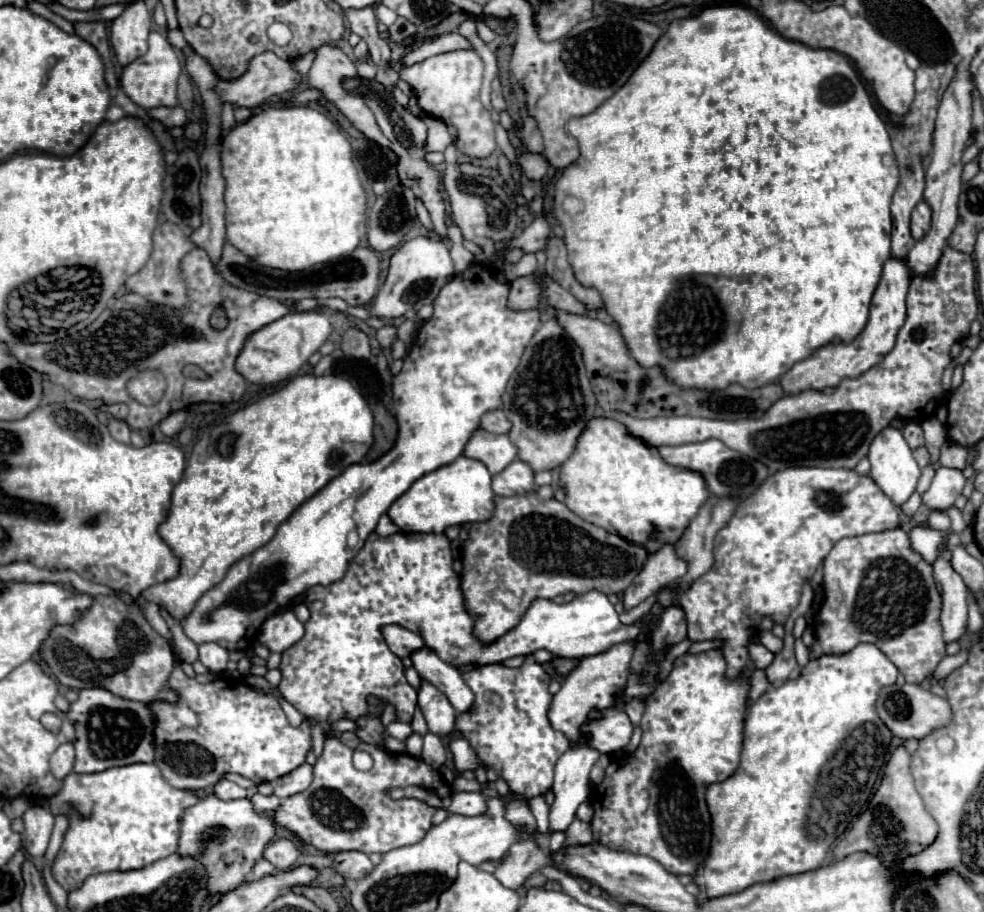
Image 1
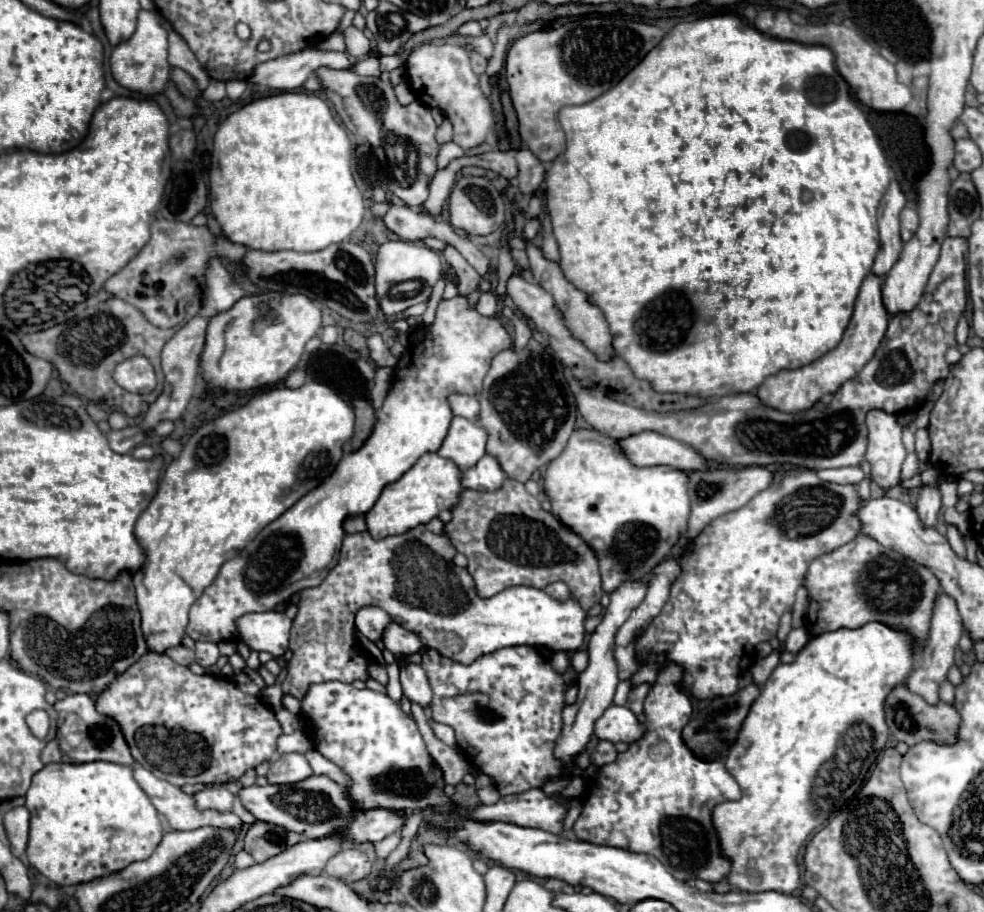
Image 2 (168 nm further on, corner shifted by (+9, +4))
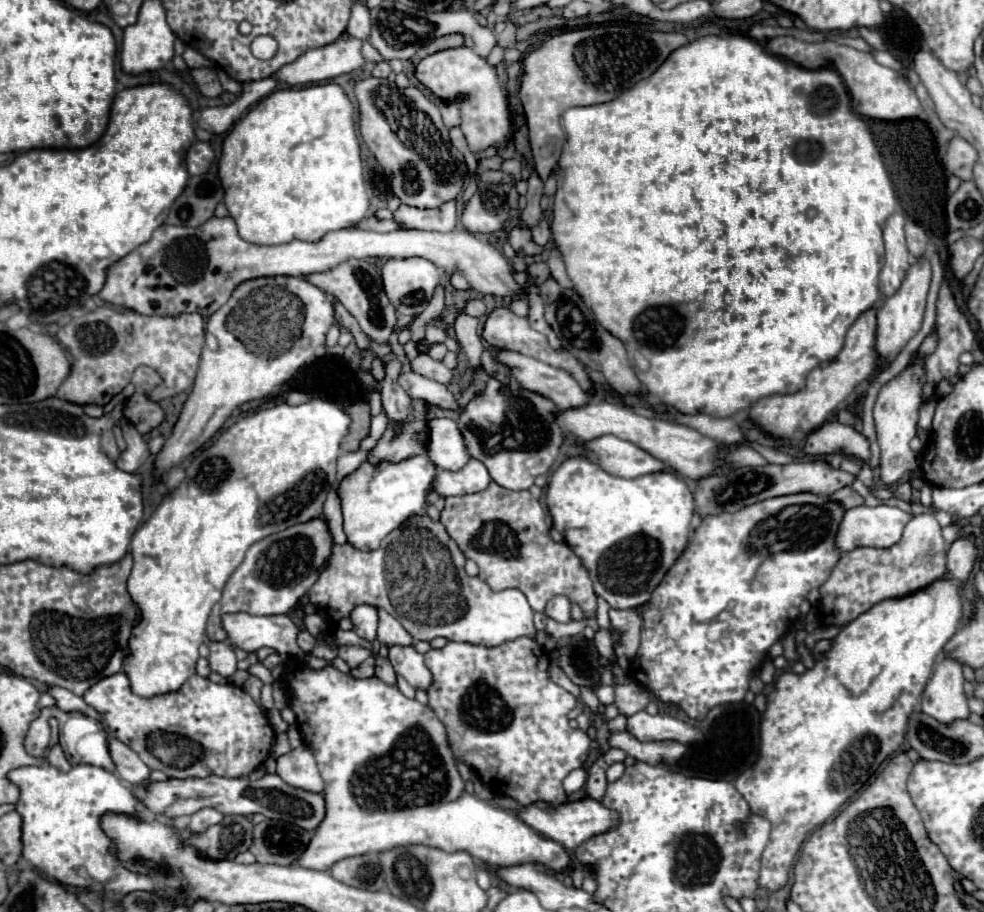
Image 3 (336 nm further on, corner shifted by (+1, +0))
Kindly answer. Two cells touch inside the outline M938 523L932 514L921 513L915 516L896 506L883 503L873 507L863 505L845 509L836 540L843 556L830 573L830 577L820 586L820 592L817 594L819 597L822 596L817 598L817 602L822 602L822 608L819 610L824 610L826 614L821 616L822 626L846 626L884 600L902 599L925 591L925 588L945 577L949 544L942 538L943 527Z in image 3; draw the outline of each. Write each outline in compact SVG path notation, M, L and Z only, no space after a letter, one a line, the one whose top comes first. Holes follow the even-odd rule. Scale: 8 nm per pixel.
M883 503L873 507L863 505L845 509L845 516L838 532L836 545L843 553L859 547L882 549L894 547L894 544L897 544L902 539L903 530L910 523L912 517L913 514L910 514L910 512L905 512L896 506Z
M929 513L913 515L910 523L903 530L900 542L890 548L859 547L850 552L843 553L842 559L836 564L830 577L820 586L817 602L822 602L822 608L826 616L821 616L822 626L846 626L856 620L858 616L868 612L873 606L884 602L884 600L895 600L906 598L919 591L925 591L933 583L937 583L947 573L947 553L949 544L942 538L943 527L938 520Z

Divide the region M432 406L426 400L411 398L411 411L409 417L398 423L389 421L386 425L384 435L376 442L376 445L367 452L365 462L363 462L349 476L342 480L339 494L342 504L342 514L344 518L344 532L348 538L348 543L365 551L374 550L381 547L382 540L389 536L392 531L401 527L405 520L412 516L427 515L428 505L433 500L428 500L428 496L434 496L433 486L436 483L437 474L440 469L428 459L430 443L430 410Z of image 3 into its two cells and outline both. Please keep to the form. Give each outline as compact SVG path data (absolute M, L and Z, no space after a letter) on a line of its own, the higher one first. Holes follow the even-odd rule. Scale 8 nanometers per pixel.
M411 398L409 417L398 423L387 423L384 435L367 452L365 462L398 464L414 456L428 455L431 420L428 414L432 406L426 400Z
M428 455L414 456L398 464L363 462L356 472L342 480L339 488L348 543L365 551L380 548L382 540L401 527L405 520L427 515L428 505L433 503L428 496L434 496L433 486L439 471Z

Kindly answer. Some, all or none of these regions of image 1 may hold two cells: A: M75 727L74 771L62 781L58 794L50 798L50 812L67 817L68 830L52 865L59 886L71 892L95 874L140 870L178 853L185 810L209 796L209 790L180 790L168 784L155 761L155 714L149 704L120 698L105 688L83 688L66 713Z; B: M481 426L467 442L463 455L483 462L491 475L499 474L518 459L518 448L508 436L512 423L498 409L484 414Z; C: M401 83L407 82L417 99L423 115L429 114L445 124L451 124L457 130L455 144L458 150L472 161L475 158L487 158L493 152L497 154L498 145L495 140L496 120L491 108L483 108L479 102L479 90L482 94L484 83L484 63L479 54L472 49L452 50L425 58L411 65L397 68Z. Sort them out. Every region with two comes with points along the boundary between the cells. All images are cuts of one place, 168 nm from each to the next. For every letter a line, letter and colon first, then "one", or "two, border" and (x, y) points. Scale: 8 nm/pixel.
A: two, border (153, 763), (128, 763), (93, 773), (73, 771)
B: two, border (481, 427), (493, 433), (507, 434)
C: one

